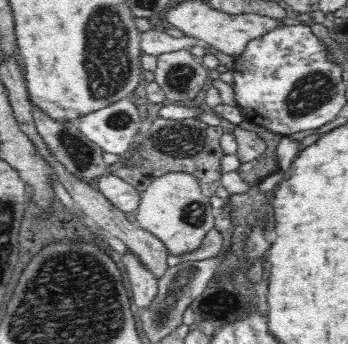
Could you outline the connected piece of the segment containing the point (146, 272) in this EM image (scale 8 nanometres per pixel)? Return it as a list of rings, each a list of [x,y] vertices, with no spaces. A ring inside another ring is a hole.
[[[127,250],[122,256],[122,262],[129,276],[129,286],[131,286],[131,300],[139,309],[149,306],[158,292],[158,279],[149,268],[145,268],[138,256]]]

